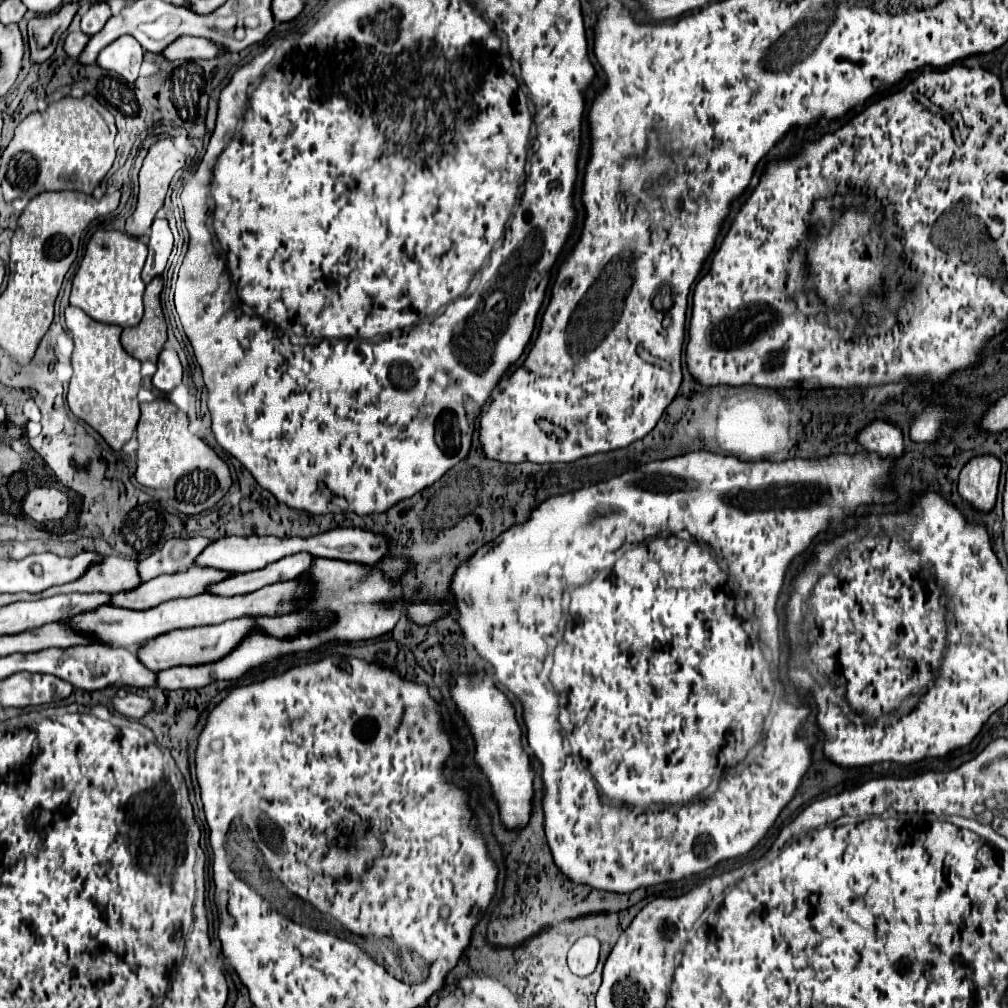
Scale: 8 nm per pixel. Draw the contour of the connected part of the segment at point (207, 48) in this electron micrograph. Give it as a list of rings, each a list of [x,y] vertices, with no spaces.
[[[182,36],[176,40],[176,44],[170,44],[162,56],[168,60],[194,60],[194,58],[214,58],[224,54],[224,50],[204,38],[192,38],[192,36]]]

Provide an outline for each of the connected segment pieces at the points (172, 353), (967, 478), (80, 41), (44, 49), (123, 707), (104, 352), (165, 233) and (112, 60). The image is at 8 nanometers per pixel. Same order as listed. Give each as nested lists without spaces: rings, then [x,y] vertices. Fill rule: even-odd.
[[[164,348],[160,352],[158,358],[158,370],[152,378],[152,384],[160,390],[160,392],[170,392],[174,386],[178,386],[182,382],[182,364],[180,358],[176,354],[176,350],[172,348]]]
[[[994,456],[972,458],[960,472],[958,494],[974,510],[990,512],[996,504],[1000,480],[1000,460]]]
[[[72,32],[72,34],[68,34],[68,38],[64,42],[66,54],[72,56],[72,58],[78,58],[82,54],[82,50],[86,48],[88,40],[90,40],[90,36],[86,36],[84,32]]]
[[[64,4],[58,12],[50,16],[38,16],[28,22],[30,60],[34,64],[42,64],[54,54],[56,44],[60,36],[68,30],[74,14],[76,14],[76,4]]]
[[[128,694],[124,698],[112,696],[112,706],[114,710],[118,710],[122,716],[128,718],[142,718],[148,710],[152,710],[152,702],[138,694]]]
[[[76,306],[66,308],[66,326],[74,338],[74,374],[68,388],[68,406],[74,412],[74,416],[90,424],[112,450],[120,450],[130,440],[140,418],[136,398],[142,386],[140,362],[122,348],[120,326],[96,322]]]
[[[154,220],[152,234],[148,242],[148,260],[142,270],[142,280],[148,284],[154,276],[160,276],[166,268],[168,256],[172,252],[172,230],[168,226],[168,220]]]
[[[120,36],[116,42],[100,52],[98,64],[106,70],[120,74],[128,82],[134,82],[142,64],[142,46],[132,36]]]

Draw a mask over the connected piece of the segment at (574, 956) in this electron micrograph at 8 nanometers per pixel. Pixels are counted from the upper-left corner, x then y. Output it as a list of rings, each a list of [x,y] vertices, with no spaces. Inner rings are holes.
[[[584,936],[576,940],[576,944],[568,952],[568,968],[576,976],[588,976],[594,972],[598,964],[600,942],[592,936]]]

